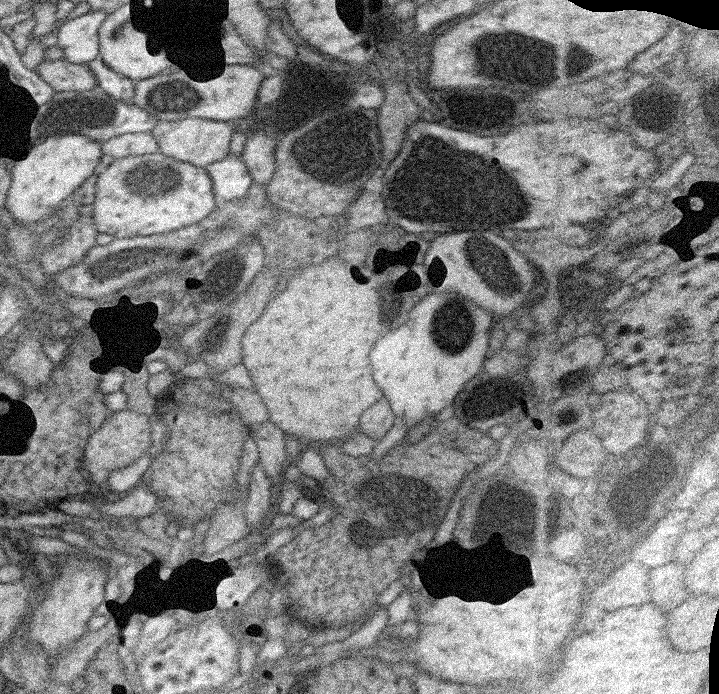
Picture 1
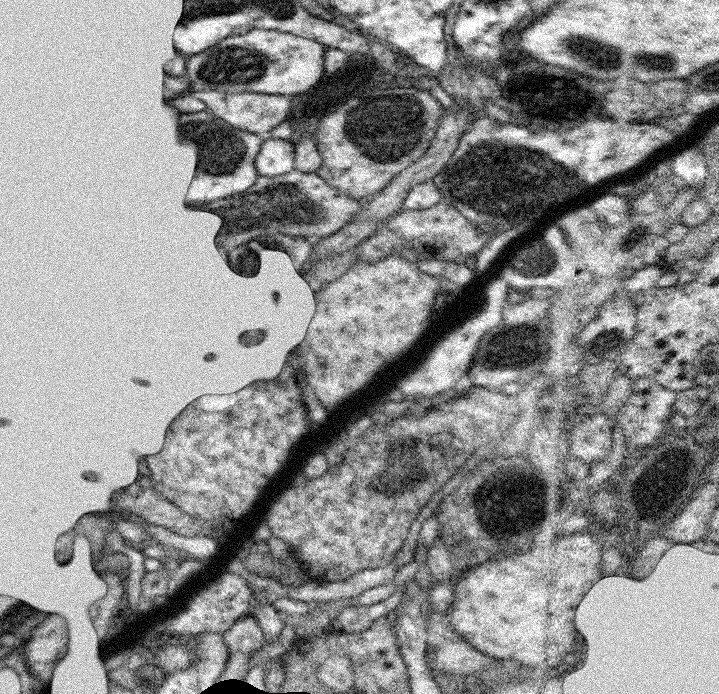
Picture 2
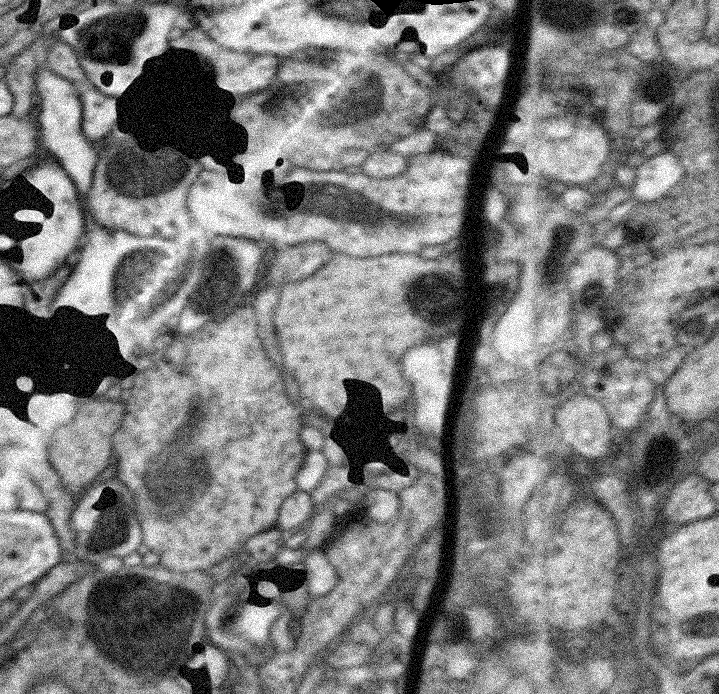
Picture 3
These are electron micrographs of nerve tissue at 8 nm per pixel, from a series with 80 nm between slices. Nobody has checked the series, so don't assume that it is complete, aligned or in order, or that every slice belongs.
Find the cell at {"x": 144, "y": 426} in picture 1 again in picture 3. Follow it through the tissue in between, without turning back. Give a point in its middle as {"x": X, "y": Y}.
{"x": 82, "y": 451}

